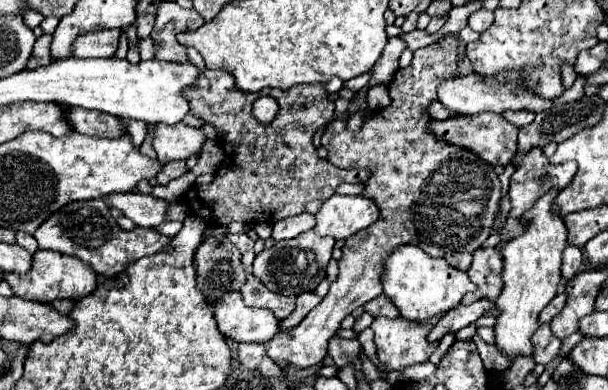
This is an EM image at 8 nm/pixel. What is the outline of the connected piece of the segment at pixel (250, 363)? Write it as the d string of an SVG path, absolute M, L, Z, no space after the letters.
M238 344L238 362L250 370L258 368L264 354L266 350L262 344Z

